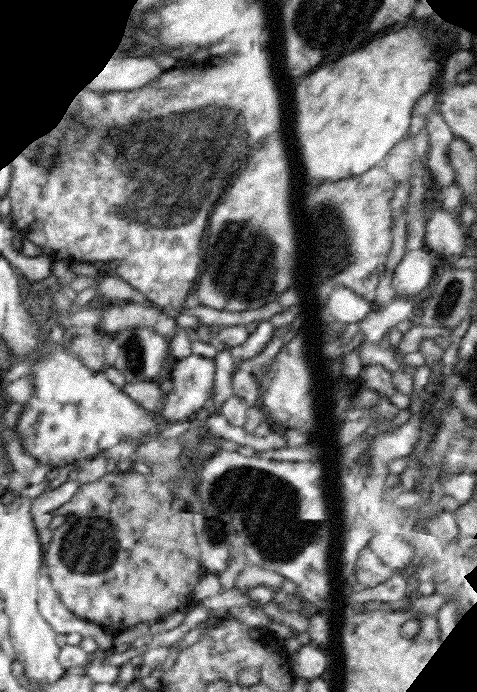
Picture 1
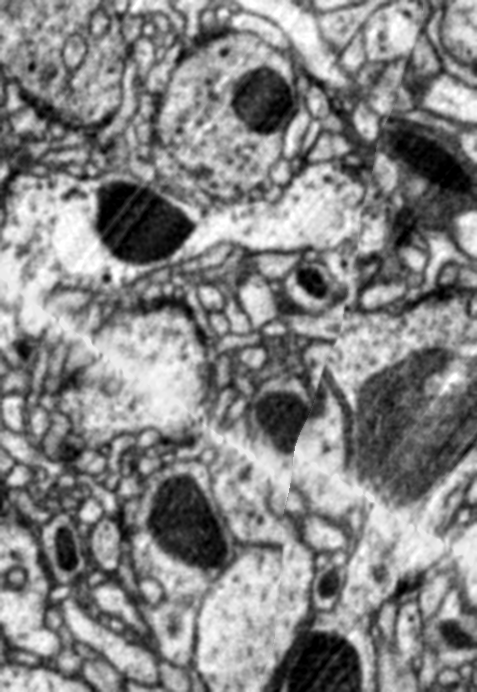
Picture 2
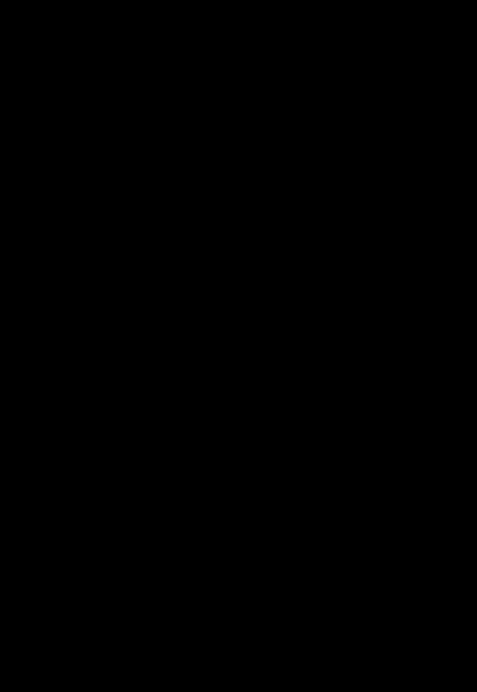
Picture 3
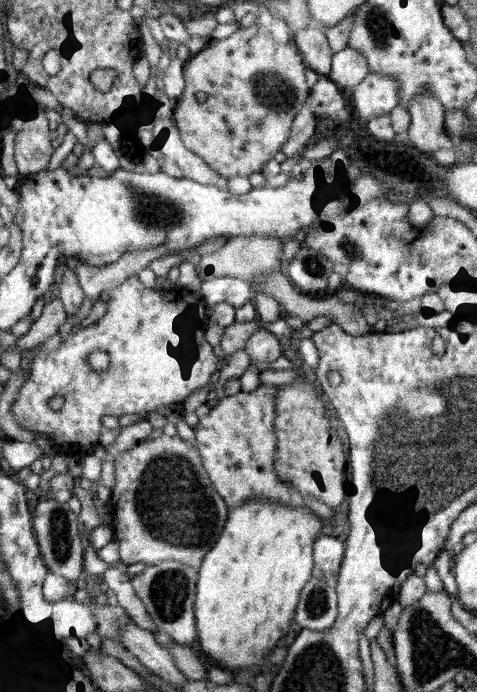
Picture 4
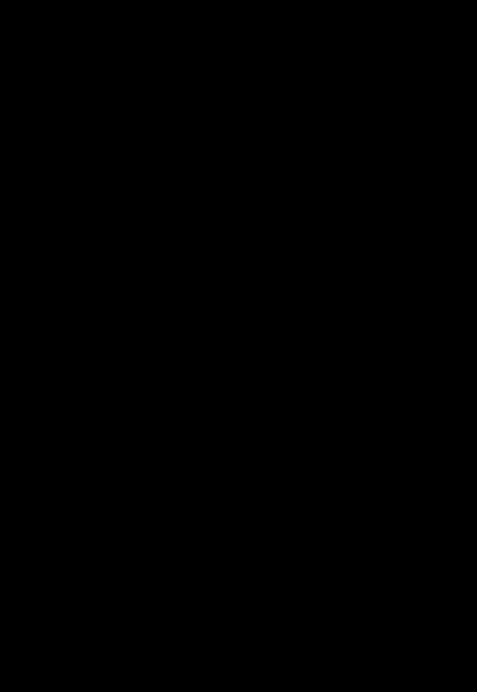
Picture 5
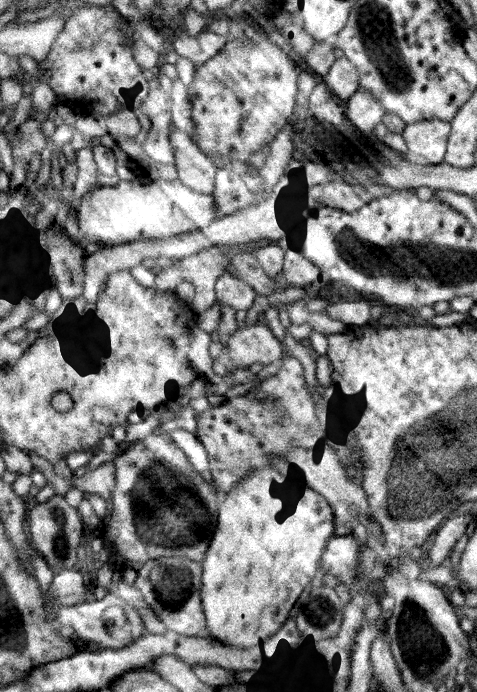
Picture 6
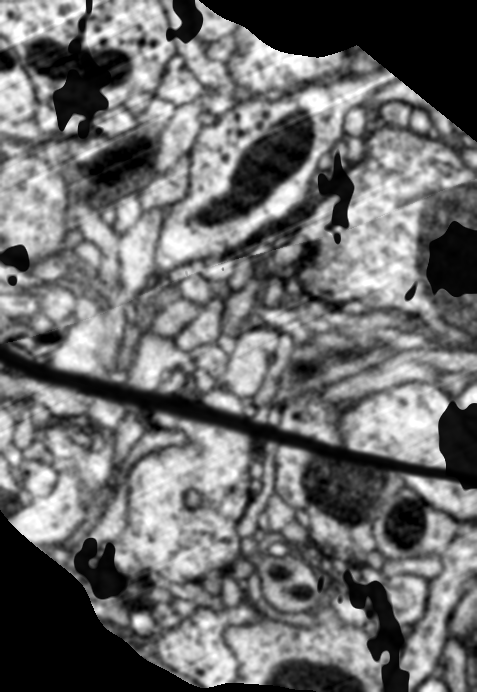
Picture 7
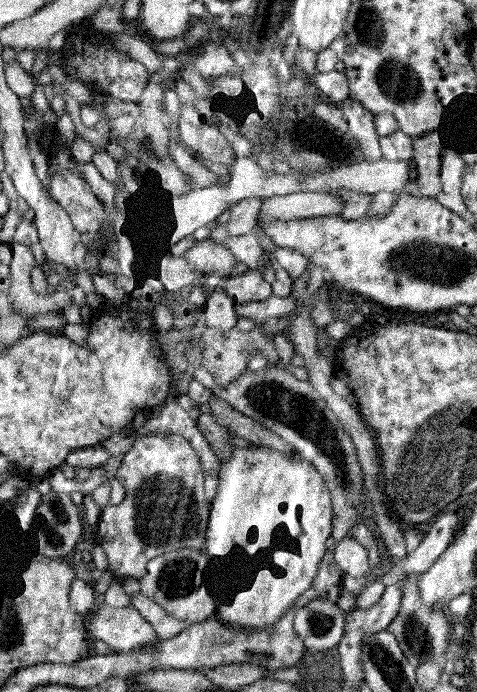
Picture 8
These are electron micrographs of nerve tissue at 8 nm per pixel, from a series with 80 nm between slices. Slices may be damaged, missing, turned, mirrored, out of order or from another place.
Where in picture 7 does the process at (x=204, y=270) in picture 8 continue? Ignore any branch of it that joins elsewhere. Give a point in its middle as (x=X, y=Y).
(x=173, y=320)

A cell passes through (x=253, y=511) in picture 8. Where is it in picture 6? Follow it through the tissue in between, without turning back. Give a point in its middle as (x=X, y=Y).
(x=271, y=530)

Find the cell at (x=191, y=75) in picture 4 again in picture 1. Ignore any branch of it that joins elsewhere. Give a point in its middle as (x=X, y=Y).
(x=129, y=555)

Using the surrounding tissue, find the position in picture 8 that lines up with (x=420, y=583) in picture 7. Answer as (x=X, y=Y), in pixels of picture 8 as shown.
(x=141, y=629)

